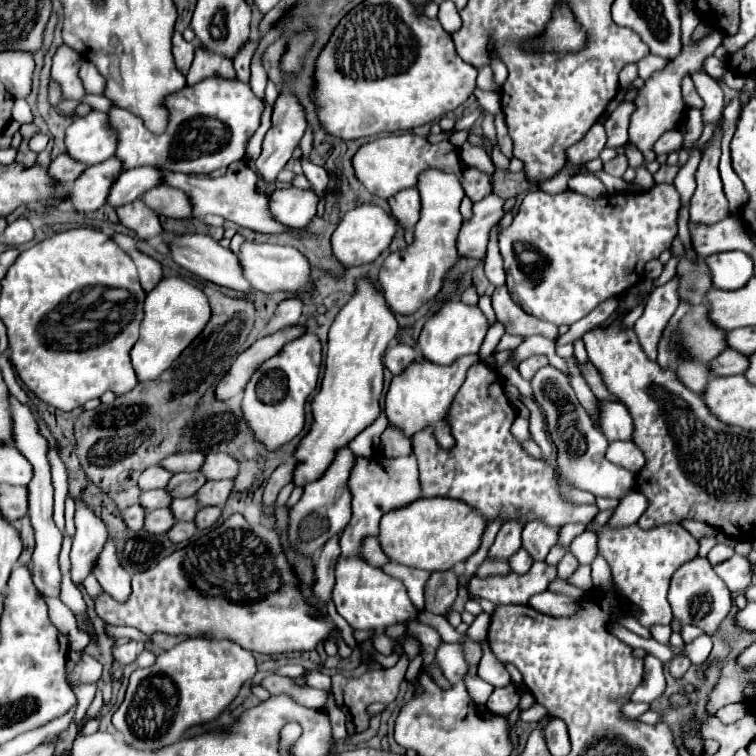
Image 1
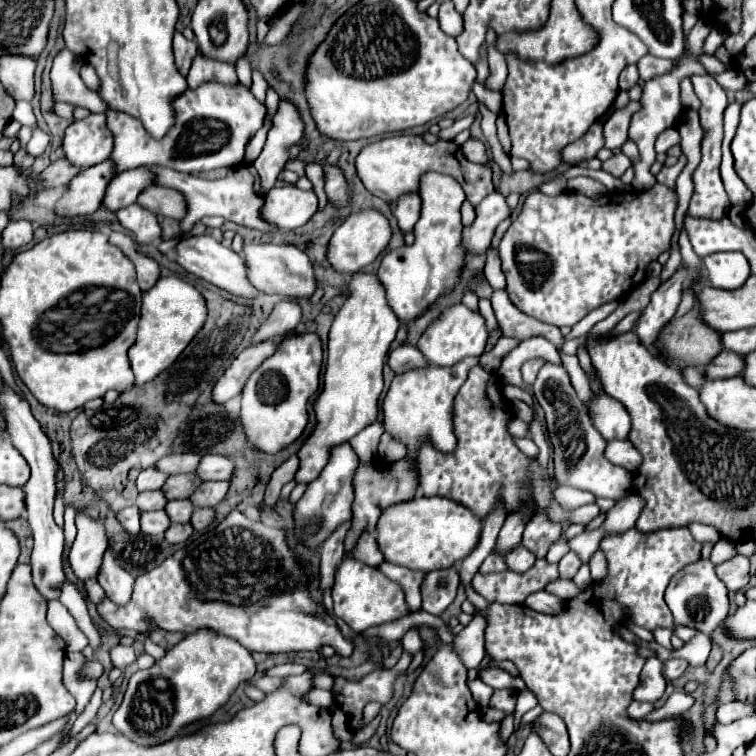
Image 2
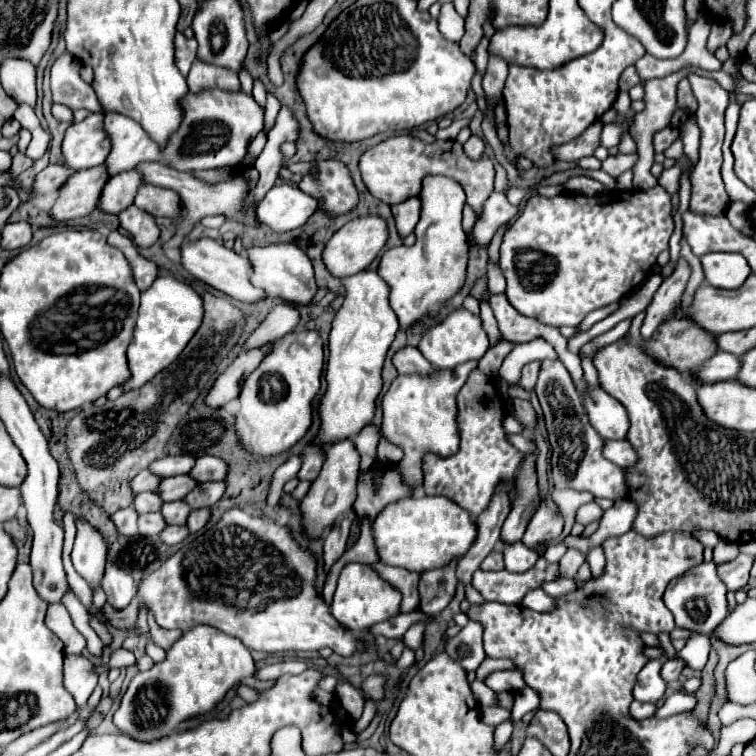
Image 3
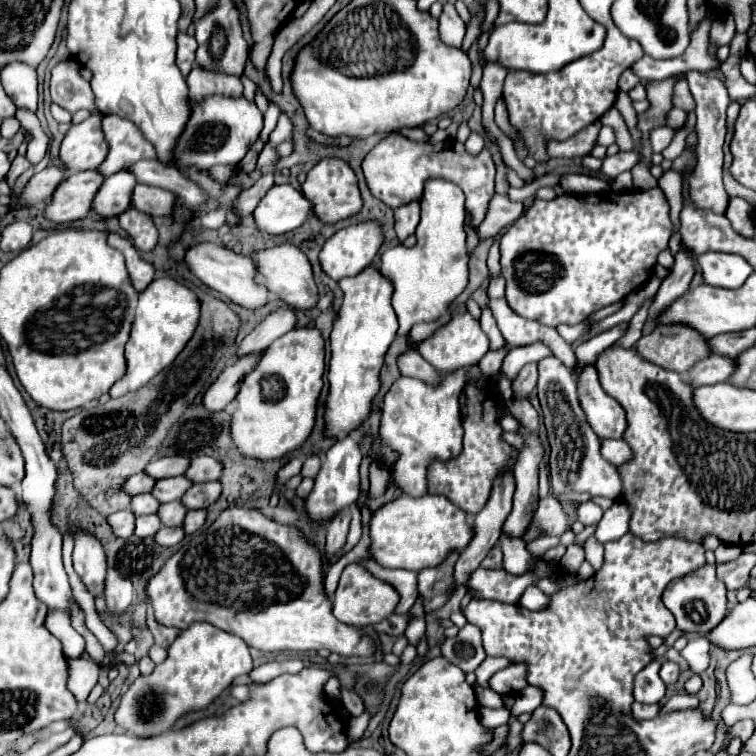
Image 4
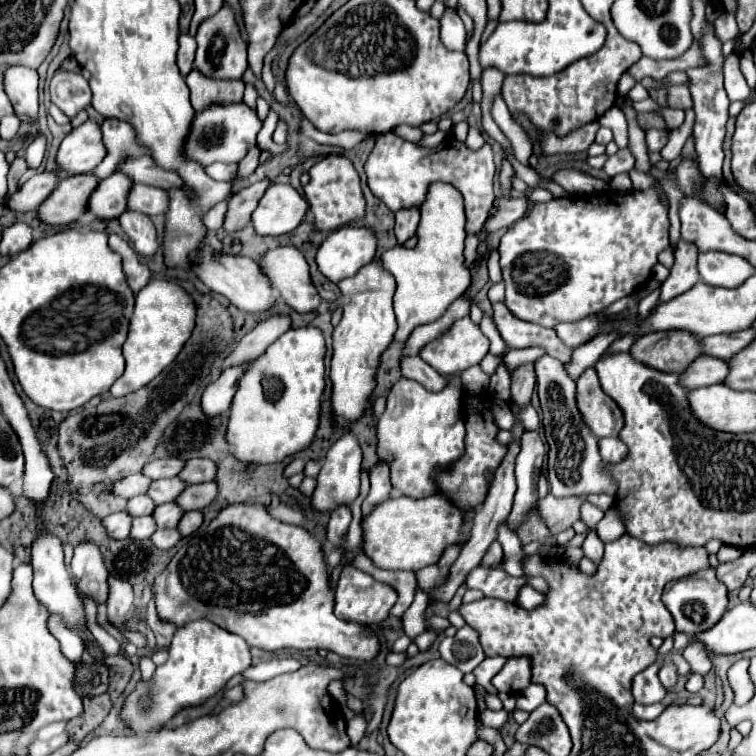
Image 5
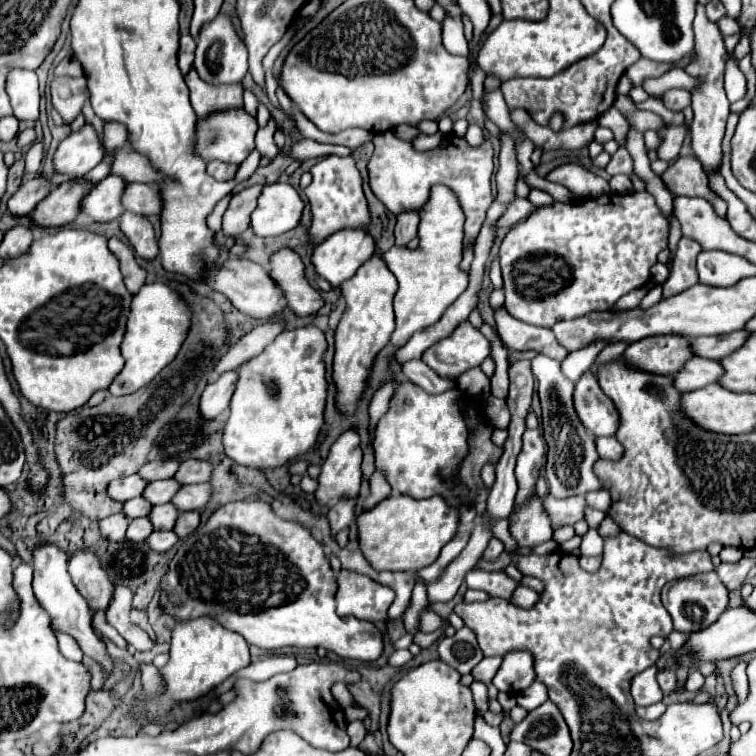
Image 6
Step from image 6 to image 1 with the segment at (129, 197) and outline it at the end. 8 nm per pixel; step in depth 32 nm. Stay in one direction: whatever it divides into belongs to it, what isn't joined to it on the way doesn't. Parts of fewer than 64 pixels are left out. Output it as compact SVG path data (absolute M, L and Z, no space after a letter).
M164 184L150 188L146 194L140 196L140 200L160 216L188 218L190 212L192 212L188 196L182 190L170 188L170 186L164 186Z

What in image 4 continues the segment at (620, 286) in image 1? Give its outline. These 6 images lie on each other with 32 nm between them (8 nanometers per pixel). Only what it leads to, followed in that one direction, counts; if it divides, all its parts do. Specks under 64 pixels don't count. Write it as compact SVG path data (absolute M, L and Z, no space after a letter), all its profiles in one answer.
M658 186L644 192L634 190L634 194L608 190L602 196L562 194L548 202L534 200L500 240L500 266L506 280L508 306L518 316L544 326L558 326L578 324L596 310L626 298L636 286L642 286L650 278L656 256L668 248L672 234L668 210L668 200Z

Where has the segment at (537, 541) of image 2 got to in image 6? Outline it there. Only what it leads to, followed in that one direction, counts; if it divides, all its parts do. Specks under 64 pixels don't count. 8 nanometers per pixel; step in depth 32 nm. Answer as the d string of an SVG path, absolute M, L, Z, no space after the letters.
M546 496L542 502L544 502L546 512L552 518L554 528L562 526L562 524L576 524L578 520L584 518L584 510L586 510L584 496L570 496L564 500L556 500L552 496Z

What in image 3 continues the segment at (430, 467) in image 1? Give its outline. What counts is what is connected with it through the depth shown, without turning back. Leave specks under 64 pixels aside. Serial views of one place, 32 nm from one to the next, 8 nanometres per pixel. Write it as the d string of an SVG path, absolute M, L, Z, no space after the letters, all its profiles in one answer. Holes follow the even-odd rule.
M478 368L470 372L464 388L458 394L458 424L460 424L460 450L456 456L440 458L426 454L424 458L424 494L440 494L450 498L460 508L478 516L490 502L494 488L500 480L514 482L516 468L520 464L522 452L518 452L508 440L502 428L504 404L496 390L496 380L480 372ZM588 502L588 504L580 506L576 512L576 522L584 524L584 526L590 522L596 522L600 518L602 518L602 508L596 502Z

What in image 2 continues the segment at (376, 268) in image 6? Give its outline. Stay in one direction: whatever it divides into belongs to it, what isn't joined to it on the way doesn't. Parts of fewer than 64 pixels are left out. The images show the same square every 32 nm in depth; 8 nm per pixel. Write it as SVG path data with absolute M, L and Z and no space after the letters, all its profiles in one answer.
M354 274L348 280L348 298L344 306L338 310L328 338L328 360L326 360L326 372L324 372L324 392L318 396L314 404L316 412L316 430L306 440L306 444L300 448L300 468L296 472L296 482L312 482L318 478L320 470L328 462L328 450L336 444L348 442L352 436L356 436L360 430L364 430L368 424L376 420L378 414L378 398L382 392L382 366L388 354L390 344L394 342L394 336L400 328L400 322L386 300L386 288L380 282L376 274Z

